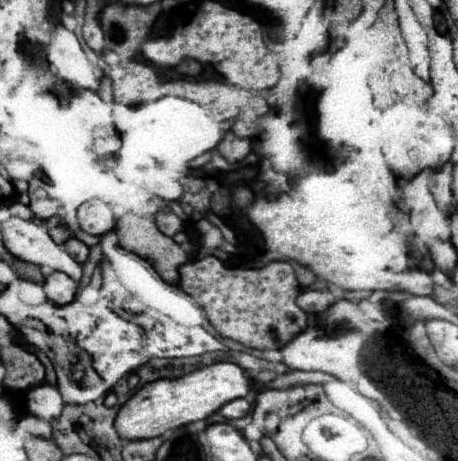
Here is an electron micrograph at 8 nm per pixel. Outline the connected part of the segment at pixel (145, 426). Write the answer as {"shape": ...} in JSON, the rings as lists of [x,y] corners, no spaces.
{"shape":[[[228,361],[212,363],[208,367],[196,369],[176,379],[158,379],[158,381],[146,383],[136,395],[132,395],[120,407],[114,427],[116,427],[116,433],[128,441],[160,437],[168,429],[176,429],[210,417],[224,403],[238,397],[246,397],[250,389],[252,389],[252,379],[244,377],[244,371],[238,365]]]}

